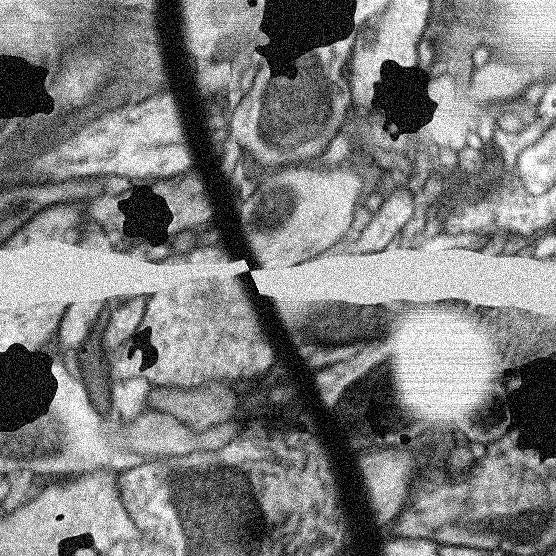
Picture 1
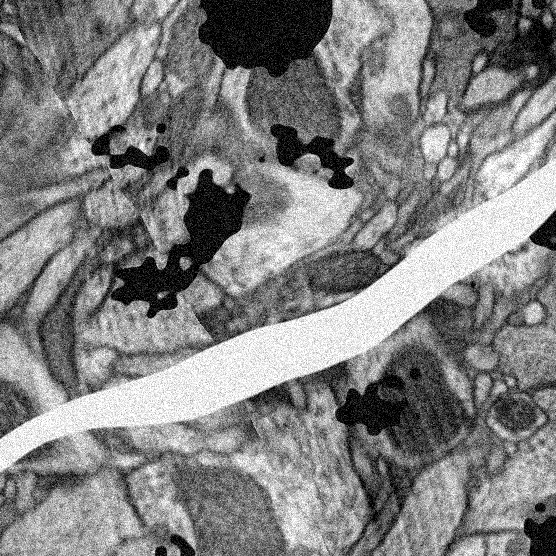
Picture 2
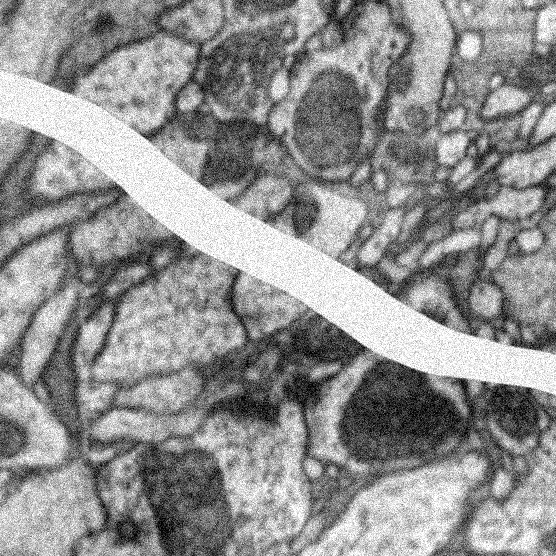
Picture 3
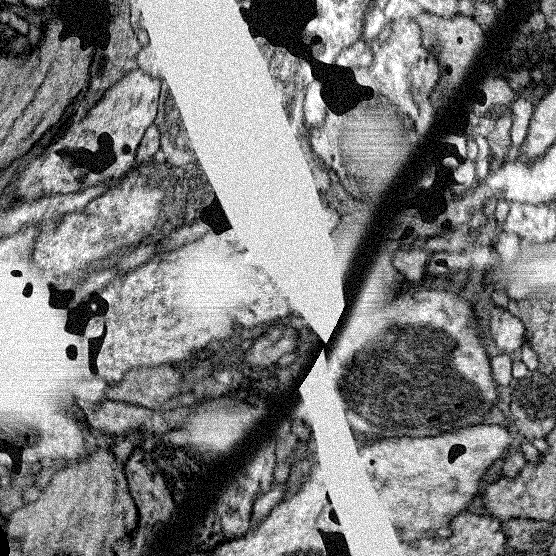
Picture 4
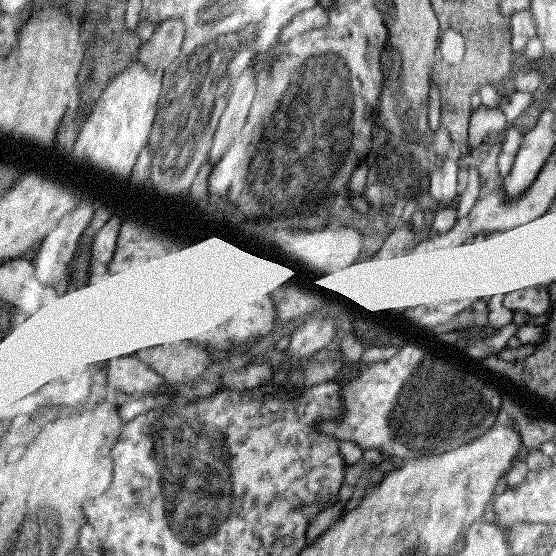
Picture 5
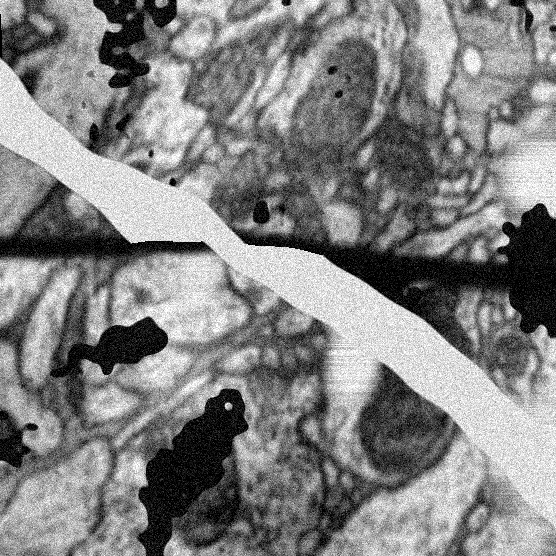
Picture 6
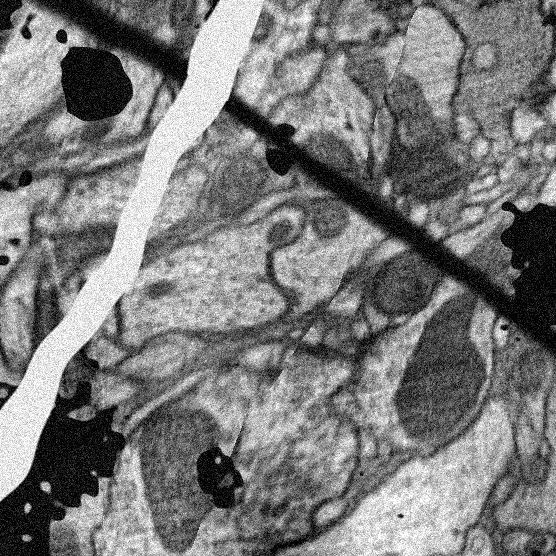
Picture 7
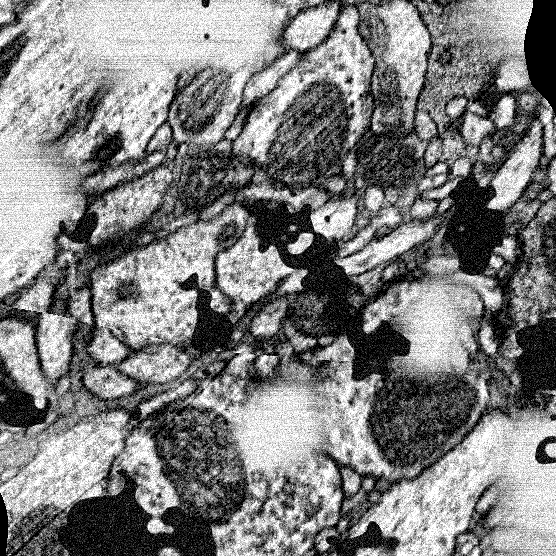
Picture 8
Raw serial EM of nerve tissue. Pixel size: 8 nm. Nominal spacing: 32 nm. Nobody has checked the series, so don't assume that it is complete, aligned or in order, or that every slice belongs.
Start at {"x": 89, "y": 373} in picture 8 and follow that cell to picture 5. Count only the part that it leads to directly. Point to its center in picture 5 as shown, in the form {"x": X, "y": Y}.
{"x": 128, "y": 373}

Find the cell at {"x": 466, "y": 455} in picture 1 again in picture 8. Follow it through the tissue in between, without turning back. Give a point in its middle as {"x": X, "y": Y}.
{"x": 491, "y": 496}

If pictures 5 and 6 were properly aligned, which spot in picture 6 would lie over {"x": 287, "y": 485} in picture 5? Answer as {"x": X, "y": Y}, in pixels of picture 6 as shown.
{"x": 283, "y": 494}

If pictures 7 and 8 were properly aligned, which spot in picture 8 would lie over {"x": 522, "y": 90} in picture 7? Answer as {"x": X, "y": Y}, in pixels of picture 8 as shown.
{"x": 474, "y": 91}

